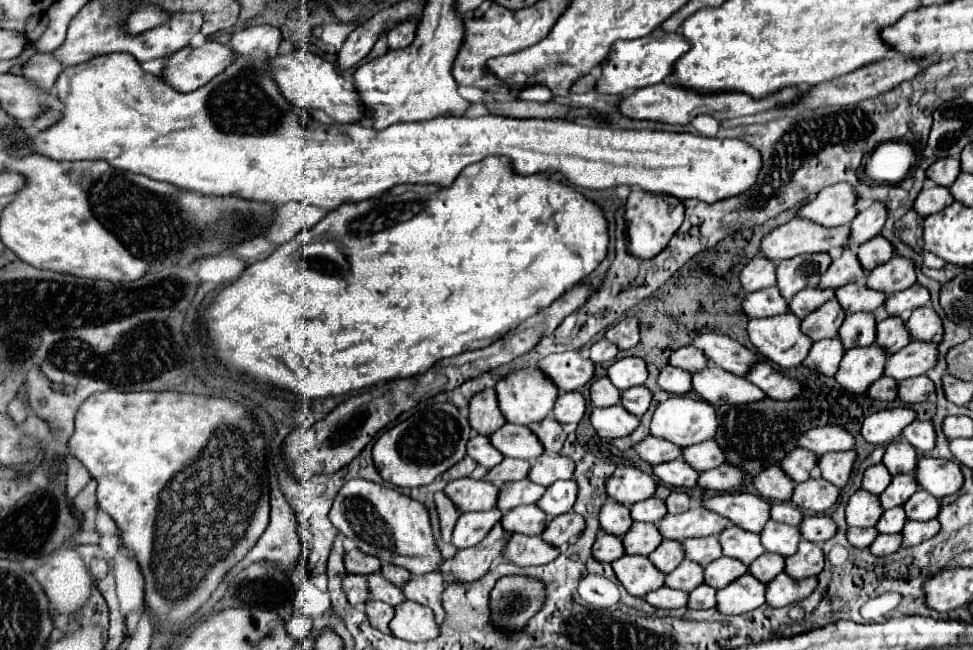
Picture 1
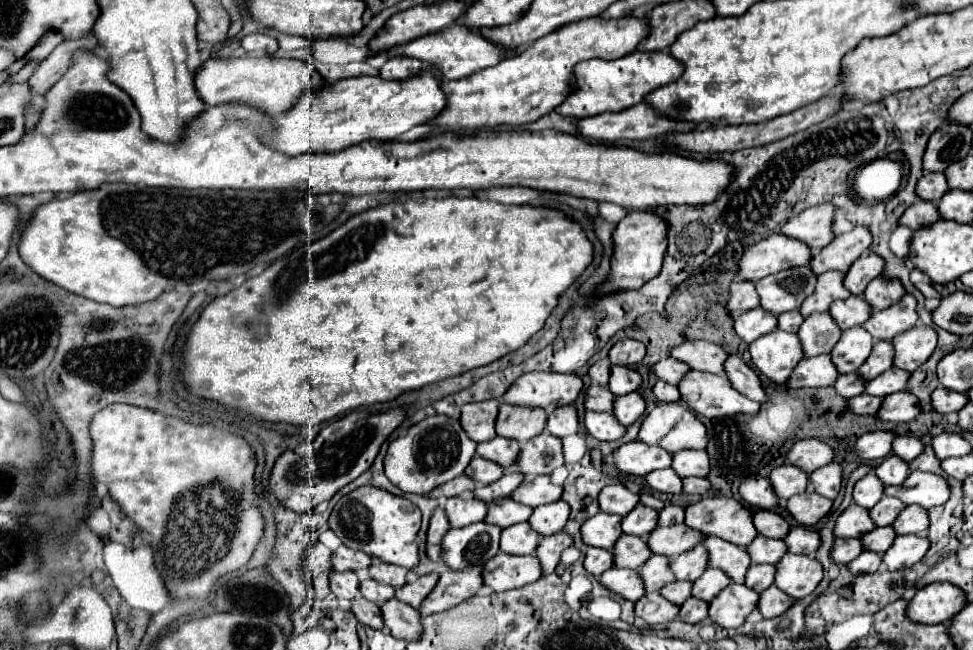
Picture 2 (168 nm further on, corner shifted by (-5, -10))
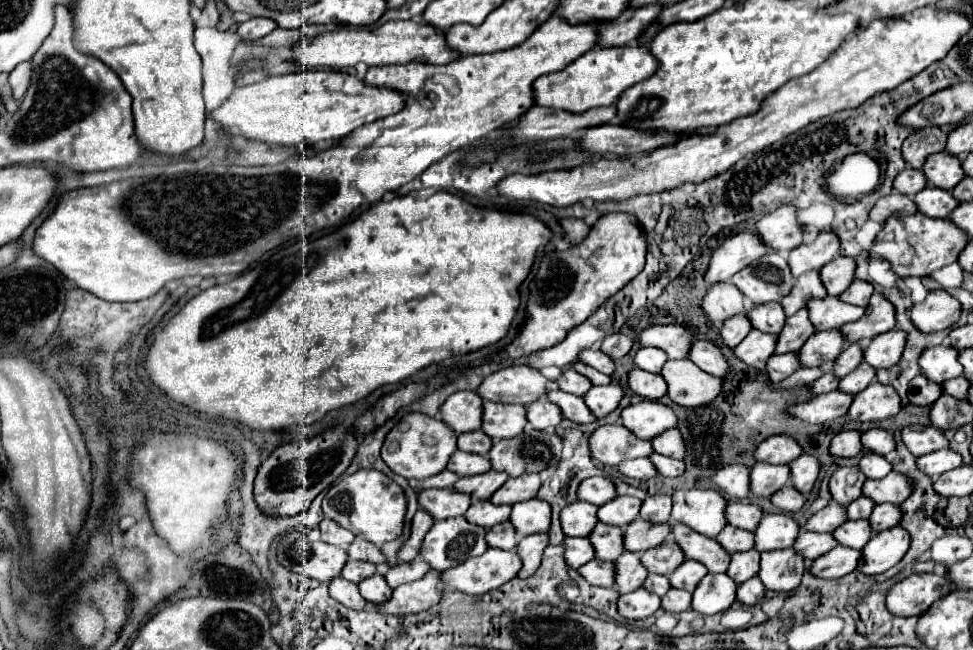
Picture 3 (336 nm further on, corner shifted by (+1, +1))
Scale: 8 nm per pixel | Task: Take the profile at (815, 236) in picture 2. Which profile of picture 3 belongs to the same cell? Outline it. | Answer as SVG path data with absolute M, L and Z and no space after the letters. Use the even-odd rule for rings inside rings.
M781 206L773 214L763 216L755 224L757 234L777 252L793 250L803 242L803 226L797 220L797 210L793 206Z

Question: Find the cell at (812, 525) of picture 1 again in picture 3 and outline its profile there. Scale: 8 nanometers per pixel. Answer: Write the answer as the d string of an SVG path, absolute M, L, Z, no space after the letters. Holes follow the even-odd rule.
M765 514L755 530L755 550L791 548L799 536L799 524L789 514Z

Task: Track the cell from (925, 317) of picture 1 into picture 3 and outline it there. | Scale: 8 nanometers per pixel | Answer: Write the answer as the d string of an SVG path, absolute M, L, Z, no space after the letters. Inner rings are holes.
M893 328L893 332L885 332L875 336L873 342L865 348L865 362L875 368L891 368L901 360L901 352L905 350L905 332Z

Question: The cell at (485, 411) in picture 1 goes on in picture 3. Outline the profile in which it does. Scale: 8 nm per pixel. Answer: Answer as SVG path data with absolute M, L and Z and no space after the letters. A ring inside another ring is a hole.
M455 392L441 406L441 418L457 434L479 430L483 420L483 398L477 396L477 392Z

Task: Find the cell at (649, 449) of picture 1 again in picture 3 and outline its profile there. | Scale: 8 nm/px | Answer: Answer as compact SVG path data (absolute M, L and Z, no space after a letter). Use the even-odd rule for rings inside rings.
M623 424L599 426L589 438L589 446L591 446L591 456L597 458L601 464L609 466L617 466L623 460L633 460L639 456L653 454L651 442L639 440Z

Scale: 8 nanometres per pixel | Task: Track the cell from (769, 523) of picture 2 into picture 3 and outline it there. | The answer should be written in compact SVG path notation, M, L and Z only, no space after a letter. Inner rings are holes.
M729 502L727 506L729 524L743 530L751 530L751 532L753 528L757 528L763 514L765 512L757 504L749 504L749 502Z

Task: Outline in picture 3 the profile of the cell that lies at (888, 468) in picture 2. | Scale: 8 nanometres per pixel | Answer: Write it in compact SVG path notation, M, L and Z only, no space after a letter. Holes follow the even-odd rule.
M875 452L865 454L865 456L861 458L861 462L859 462L859 468L861 468L861 472L863 472L867 478L873 478L873 480L883 478L883 476L887 476L887 474L893 470L891 462L887 462L883 456L877 456Z

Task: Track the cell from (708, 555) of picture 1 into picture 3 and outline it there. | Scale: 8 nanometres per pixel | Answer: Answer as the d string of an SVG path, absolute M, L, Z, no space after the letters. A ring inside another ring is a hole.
M669 536L661 546L645 550L641 554L641 562L649 572L671 576L685 562L685 554L681 552L681 548L677 548L673 536Z

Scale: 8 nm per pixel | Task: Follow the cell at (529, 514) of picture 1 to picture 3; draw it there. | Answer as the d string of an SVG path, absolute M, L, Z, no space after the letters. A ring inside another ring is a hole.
M511 520L501 522L493 528L489 528L487 532L487 544L491 548L501 548L501 550L513 550L517 546L515 542L515 528L511 524Z

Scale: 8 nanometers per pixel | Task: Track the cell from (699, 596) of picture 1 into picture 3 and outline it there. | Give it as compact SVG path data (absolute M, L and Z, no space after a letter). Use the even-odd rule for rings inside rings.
M671 588L671 590L661 598L661 608L667 610L667 612L673 612L673 614L685 612L685 610L691 608L691 596L693 596L691 592Z

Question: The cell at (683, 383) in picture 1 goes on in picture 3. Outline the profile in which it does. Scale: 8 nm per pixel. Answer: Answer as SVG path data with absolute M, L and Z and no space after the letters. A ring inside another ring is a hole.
M633 368L629 372L629 388L647 400L659 400L667 392L661 374L651 374L641 368Z

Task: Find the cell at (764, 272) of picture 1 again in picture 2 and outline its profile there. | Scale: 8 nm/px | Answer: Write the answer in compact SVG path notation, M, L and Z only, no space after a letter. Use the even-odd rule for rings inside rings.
M733 281L729 287L727 311L731 317L739 317L743 311L751 311L759 305L759 295L755 295L755 283Z

